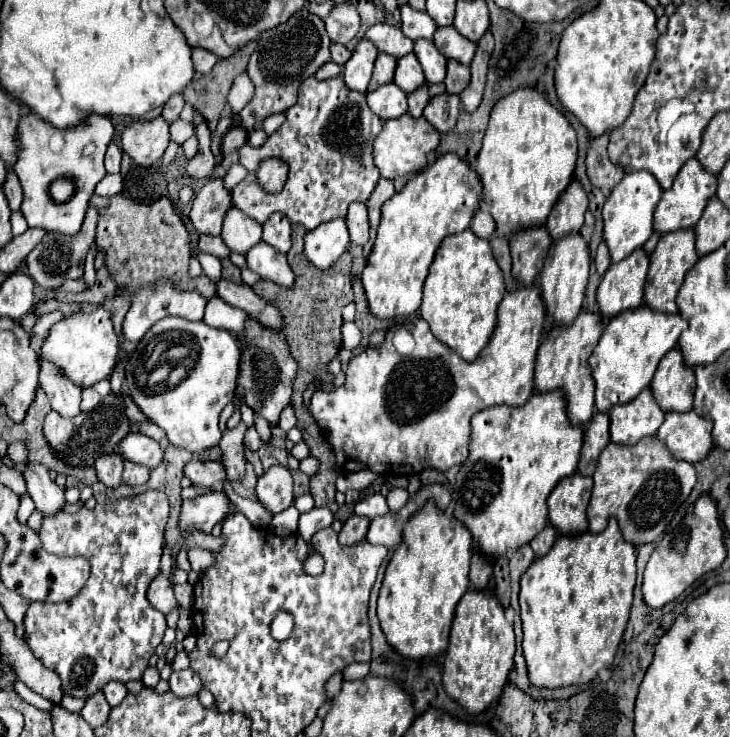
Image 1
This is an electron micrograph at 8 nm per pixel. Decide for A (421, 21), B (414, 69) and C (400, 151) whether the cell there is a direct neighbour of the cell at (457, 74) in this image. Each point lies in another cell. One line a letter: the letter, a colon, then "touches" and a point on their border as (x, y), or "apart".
A: apart
B: apart
C: apart

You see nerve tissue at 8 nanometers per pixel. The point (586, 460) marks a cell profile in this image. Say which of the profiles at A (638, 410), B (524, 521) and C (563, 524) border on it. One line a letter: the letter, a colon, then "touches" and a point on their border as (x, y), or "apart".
A: touches (609, 426)
B: touches (581, 449)
C: touches (584, 475)

